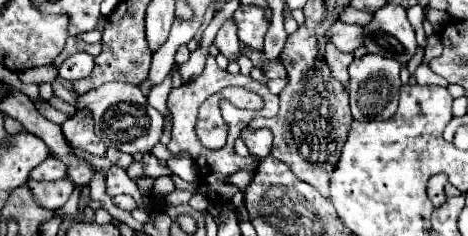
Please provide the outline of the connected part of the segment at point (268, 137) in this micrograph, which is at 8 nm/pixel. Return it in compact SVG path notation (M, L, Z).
M245 128L241 132L241 138L245 140L249 152L253 156L257 156L259 160L267 158L271 154L271 144L273 144L273 134L269 130L253 130L253 128Z

